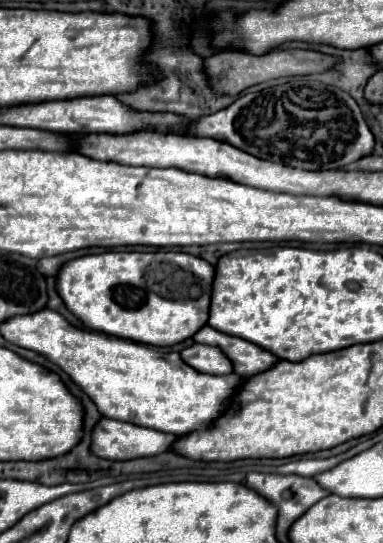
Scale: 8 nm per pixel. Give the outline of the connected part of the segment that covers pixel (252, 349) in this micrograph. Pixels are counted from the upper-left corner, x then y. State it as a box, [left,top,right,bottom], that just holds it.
[194,326,278,378]

